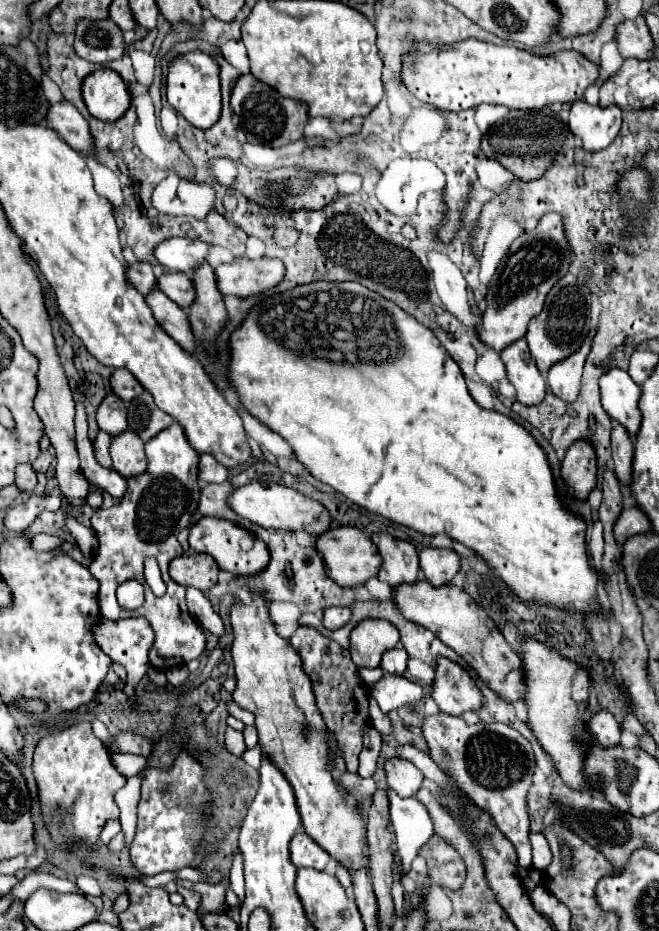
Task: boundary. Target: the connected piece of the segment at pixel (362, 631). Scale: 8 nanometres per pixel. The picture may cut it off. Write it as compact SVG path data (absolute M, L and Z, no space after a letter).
M362 620L350 634L352 662L362 668L378 668L382 652L394 648L400 634L386 620Z

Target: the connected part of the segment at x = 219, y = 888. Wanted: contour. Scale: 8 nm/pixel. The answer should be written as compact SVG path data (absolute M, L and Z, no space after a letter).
M176 880L176 882L186 886L186 888L194 888L196 892L202 894L198 914L202 914L202 912L222 912L224 910L224 894L228 890L228 882L222 882L222 884L192 883L186 882L186 880Z

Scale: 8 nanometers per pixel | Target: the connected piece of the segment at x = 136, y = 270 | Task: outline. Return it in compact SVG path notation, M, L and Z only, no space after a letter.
M134 262L126 266L126 278L140 294L148 294L156 286L156 276L148 262Z

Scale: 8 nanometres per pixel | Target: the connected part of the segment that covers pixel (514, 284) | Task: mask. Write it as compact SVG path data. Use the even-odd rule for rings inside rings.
M548 212L542 216L538 226L530 232L520 234L506 258L496 268L490 284L488 284L488 308L482 316L482 328L478 330L480 340L496 352L502 352L506 346L516 342L526 334L526 326L532 316L542 312L546 294L550 288L568 274L572 262L572 250L568 238L564 236L562 214Z

